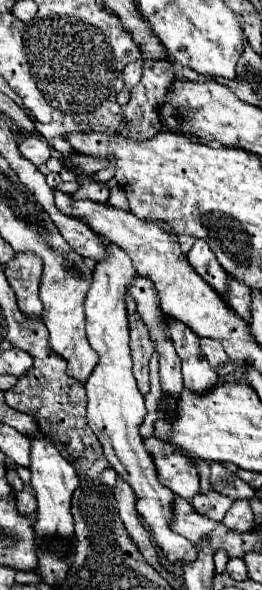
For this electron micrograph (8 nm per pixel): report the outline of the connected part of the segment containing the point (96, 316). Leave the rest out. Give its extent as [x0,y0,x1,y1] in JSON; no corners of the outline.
[84,245,196,563]

